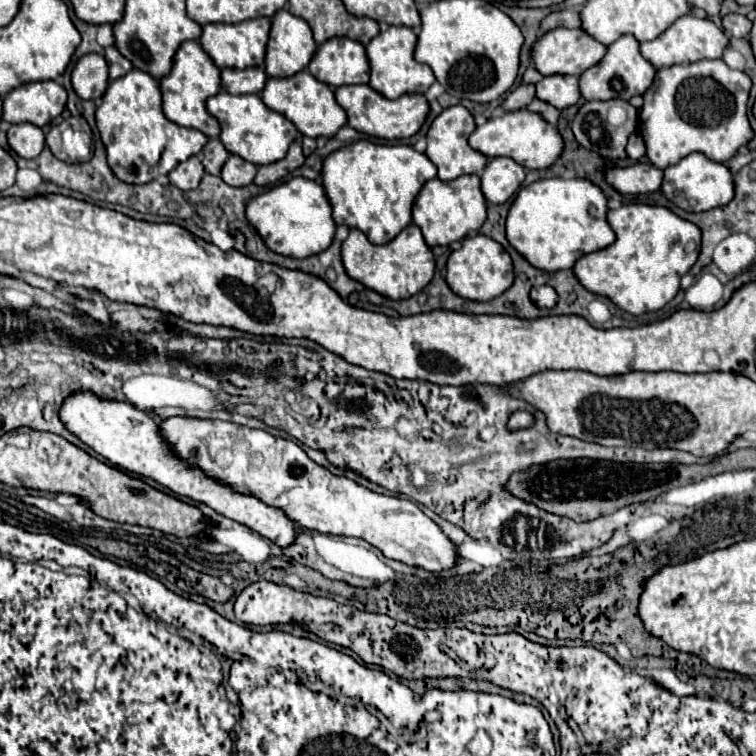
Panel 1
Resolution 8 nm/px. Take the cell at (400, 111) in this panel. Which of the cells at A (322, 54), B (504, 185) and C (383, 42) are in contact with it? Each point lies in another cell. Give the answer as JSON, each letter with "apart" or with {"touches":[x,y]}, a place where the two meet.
{"A":{"touches":[350,84]},"B":"apart","C":{"touches":[392,98]}}

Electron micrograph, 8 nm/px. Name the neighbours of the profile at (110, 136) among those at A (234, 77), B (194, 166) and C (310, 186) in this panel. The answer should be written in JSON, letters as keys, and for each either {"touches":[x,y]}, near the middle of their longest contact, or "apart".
{"A":"apart","B":{"touches":[182,162]},"C":"apart"}

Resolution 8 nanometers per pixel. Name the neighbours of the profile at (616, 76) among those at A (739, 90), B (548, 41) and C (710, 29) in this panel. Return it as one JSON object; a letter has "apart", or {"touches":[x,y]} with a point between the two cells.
{"A":{"touches":[651,83]},"B":{"touches":[596,62]},"C":{"touches":[645,57]}}

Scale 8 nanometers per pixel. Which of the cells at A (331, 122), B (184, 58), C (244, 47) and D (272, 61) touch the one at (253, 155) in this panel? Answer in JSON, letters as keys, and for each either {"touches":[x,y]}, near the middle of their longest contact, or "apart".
{"A":{"touches":[280,113]},"B":{"touches":[212,114]},"C":"apart","D":"apart"}

